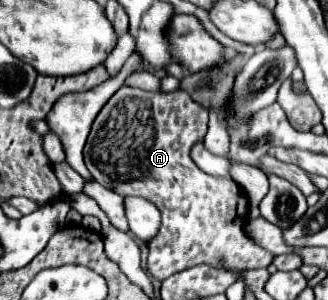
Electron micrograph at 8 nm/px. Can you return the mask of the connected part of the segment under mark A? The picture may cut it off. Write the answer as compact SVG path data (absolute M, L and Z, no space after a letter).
M122 86L102 106L102 112L98 112L84 146L84 162L90 164L90 170L102 170L102 184L106 188L118 192L120 196L146 198L148 202L156 204L156 208L162 212L160 234L148 244L150 248L148 274L156 280L166 280L168 276L198 264L208 264L212 268L224 268L224 270L266 268L268 264L272 264L274 258L268 250L254 244L244 232L248 200L240 190L240 186L230 178L206 176L190 160L190 148L192 144L196 144L206 136L206 128L208 128L206 108L194 102L184 90L176 90L170 94L154 94Z

